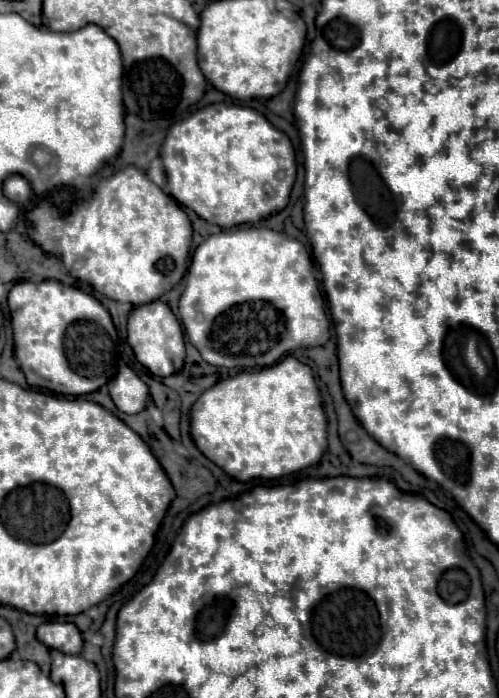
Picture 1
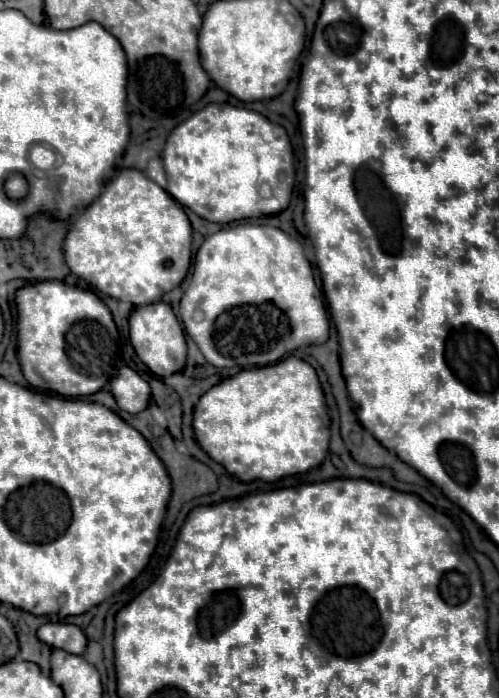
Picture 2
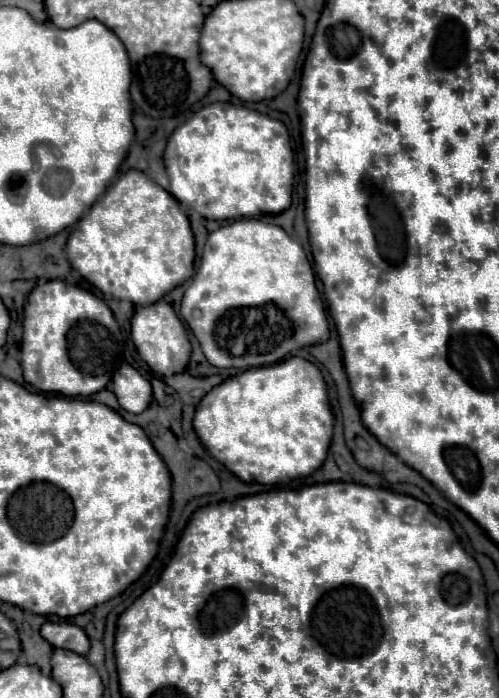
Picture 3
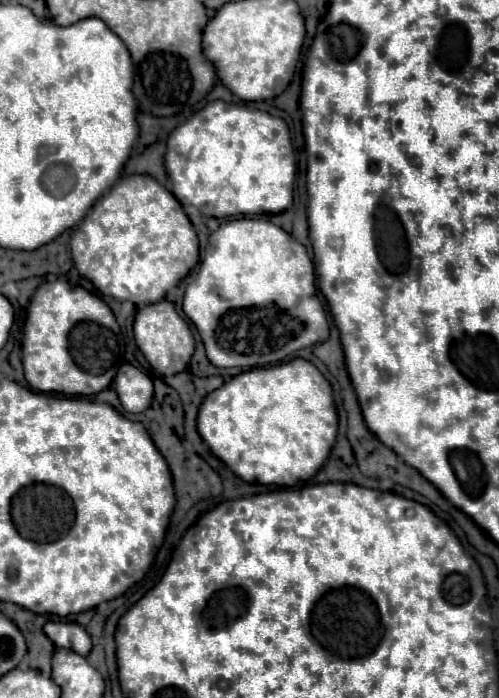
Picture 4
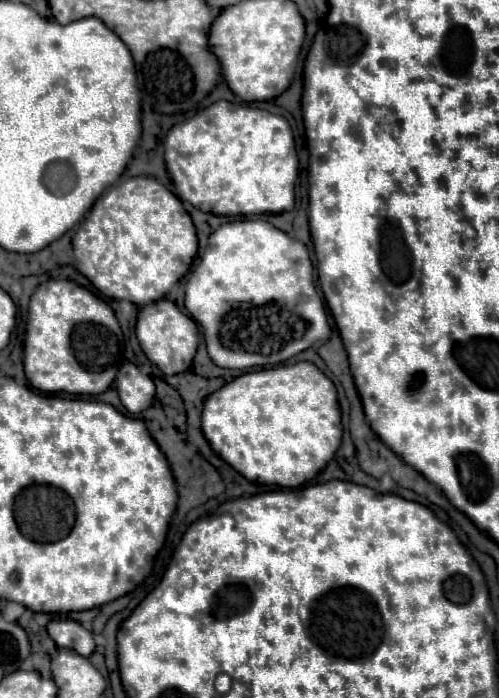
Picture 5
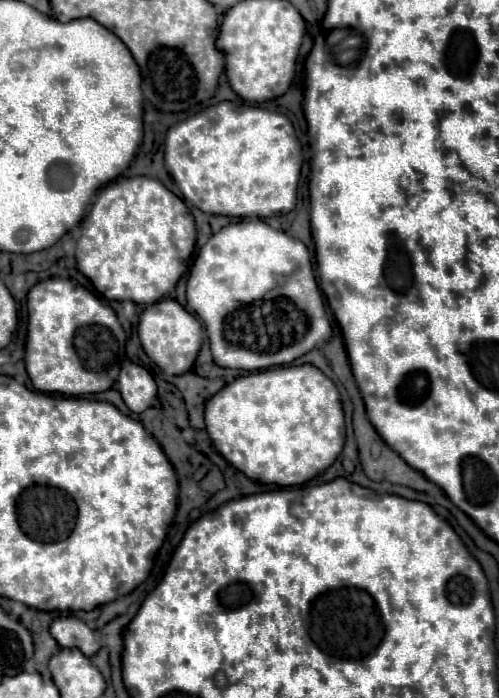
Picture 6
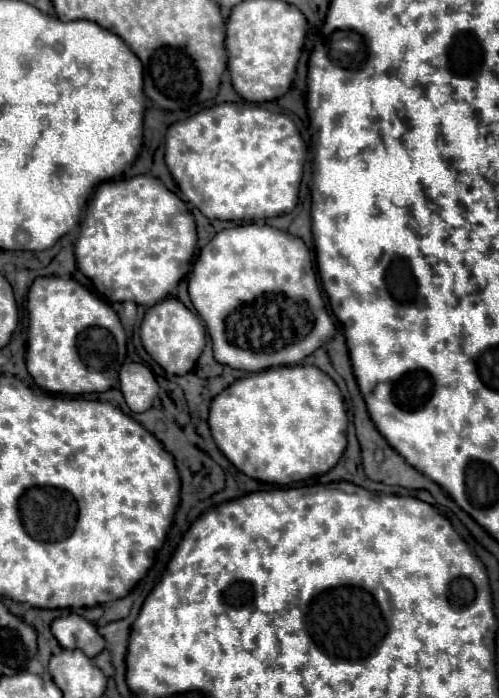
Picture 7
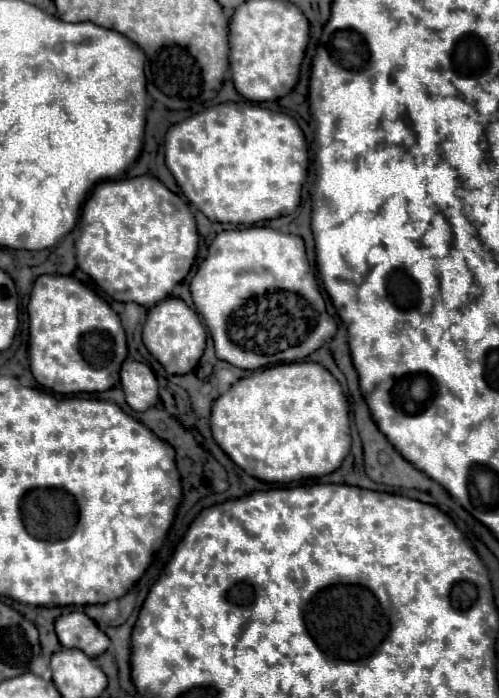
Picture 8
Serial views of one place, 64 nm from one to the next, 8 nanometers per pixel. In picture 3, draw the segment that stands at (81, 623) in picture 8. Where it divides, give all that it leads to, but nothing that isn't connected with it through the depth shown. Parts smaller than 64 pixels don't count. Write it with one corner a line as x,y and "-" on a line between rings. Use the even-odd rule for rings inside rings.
46,622
40,628
40,634
46,642
50,642
54,648
64,648
64,650
72,650
80,656
84,656
90,650
90,640
84,634
84,630
76,624
56,624
56,622

